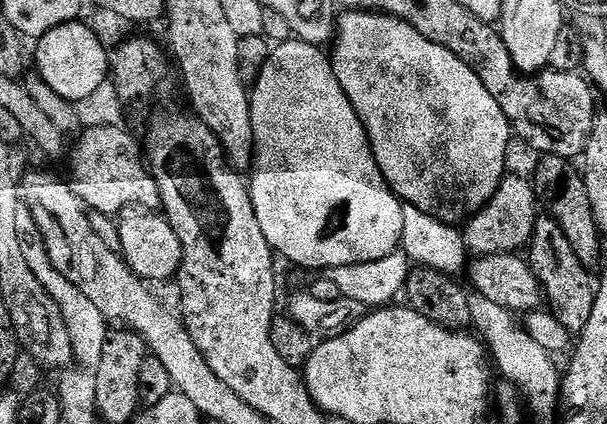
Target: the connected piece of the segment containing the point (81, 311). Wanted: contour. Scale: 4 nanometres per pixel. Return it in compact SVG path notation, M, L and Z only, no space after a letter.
M25 205L19 206L16 213L16 233L20 233L20 245L24 249L24 257L28 261L28 269L32 269L32 273L40 281L40 285L44 285L44 289L50 296L56 300L62 310L62 315L66 319L66 324L70 330L70 336L74 342L74 358L80 364L90 363L97 364L98 358L102 355L102 344L104 342L104 320L100 309L96 309L96 305L92 305L92 301L88 301L88 297L84 297L65 277L60 274L52 265L52 261L46 252L46 244L42 242L42 234L36 225L36 221L32 217L32 213Z

